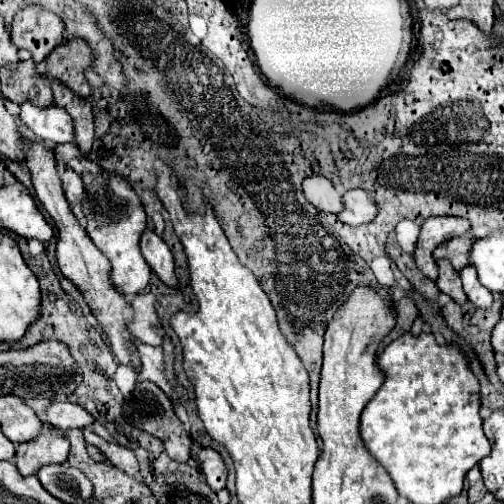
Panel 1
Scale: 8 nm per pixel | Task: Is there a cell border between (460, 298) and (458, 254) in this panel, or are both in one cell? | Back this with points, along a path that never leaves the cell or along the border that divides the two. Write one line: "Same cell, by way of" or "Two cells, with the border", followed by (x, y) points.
Two cells, with the border (437, 261), (440, 259), (450, 260), (451, 264), (453, 265), (453, 268), (456, 268), (458, 271), (460, 271)

